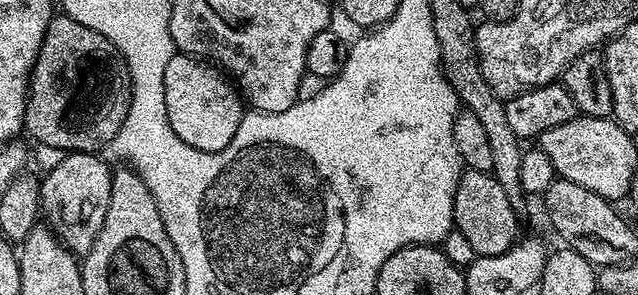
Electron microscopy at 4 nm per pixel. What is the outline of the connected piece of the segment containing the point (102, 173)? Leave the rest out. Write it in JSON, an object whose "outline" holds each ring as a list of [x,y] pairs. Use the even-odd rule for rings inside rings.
{"outline":[[[67,152],[50,169],[47,177],[41,178],[44,221],[53,229],[54,236],[75,255],[85,255],[92,247],[100,227],[104,227],[104,215],[108,215],[108,199],[112,195],[111,166],[101,161],[97,152]]]}

